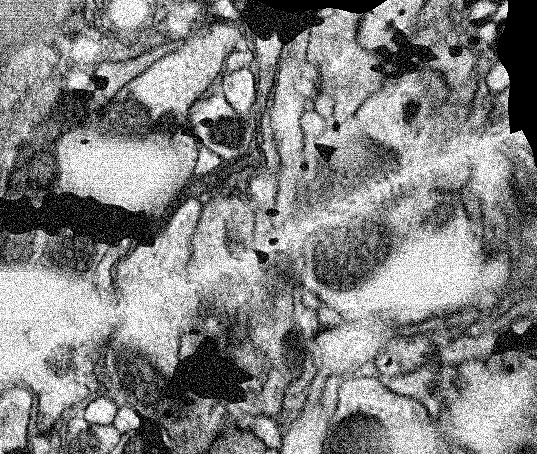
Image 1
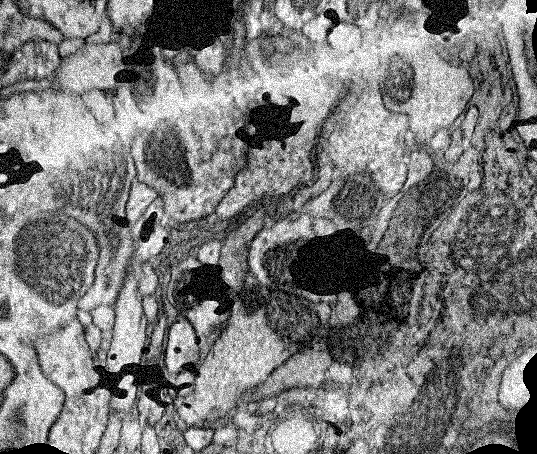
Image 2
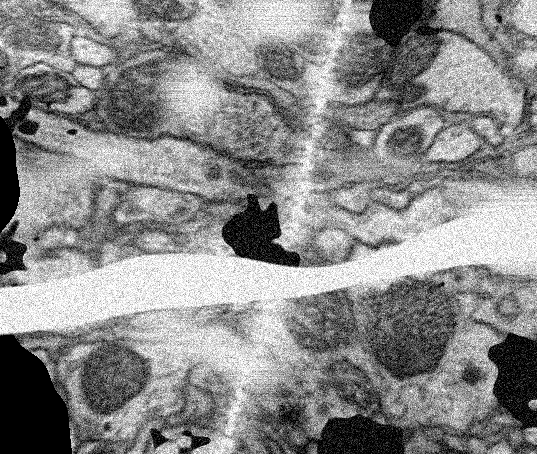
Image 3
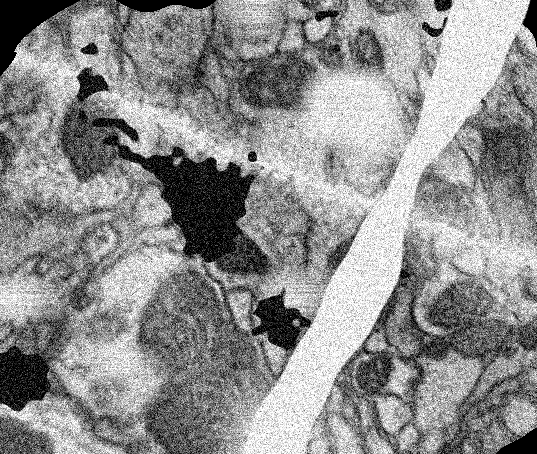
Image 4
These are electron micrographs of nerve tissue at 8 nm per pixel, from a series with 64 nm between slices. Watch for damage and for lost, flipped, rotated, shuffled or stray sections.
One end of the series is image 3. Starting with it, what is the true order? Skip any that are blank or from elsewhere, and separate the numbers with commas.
3, 1, 2, 4

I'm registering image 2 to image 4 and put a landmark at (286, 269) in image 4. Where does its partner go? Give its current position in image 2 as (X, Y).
(200, 190)

